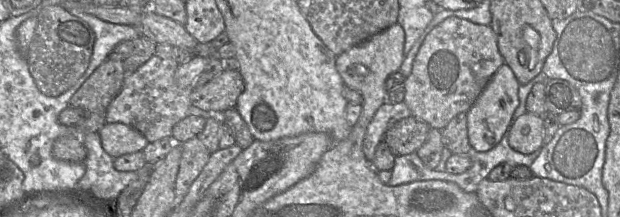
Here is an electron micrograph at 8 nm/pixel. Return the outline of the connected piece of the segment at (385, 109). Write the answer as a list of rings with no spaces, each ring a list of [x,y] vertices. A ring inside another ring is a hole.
[[[404,101],[396,104],[383,103],[368,124],[363,140],[365,158],[372,162],[377,145],[383,141],[385,132],[397,121],[411,116]]]

